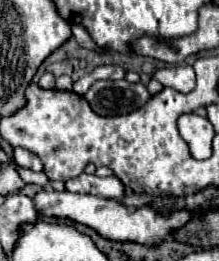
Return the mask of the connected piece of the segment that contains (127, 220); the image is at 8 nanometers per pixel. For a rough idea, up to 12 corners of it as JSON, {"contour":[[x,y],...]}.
{"contour":[[40,191],[44,215],[70,217],[112,241],[152,245],[190,219],[112,199]]}

